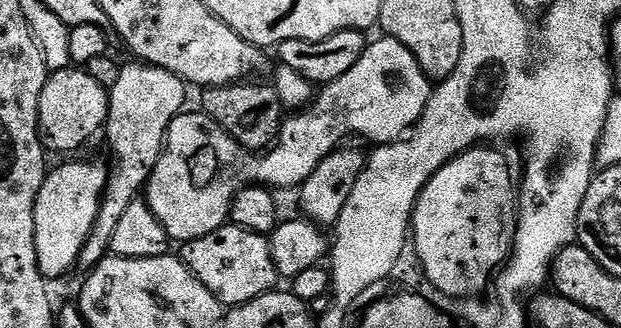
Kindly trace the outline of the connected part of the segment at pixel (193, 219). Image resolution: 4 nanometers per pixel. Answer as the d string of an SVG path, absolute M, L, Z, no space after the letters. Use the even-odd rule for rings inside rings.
M380 38L368 45L365 52L335 82L324 85L314 95L308 110L298 111L290 115L281 125L281 135L268 150L258 154L235 142L223 126L216 124L210 116L200 111L186 111L176 116L171 122L165 138L165 150L155 166L152 176L147 181L147 203L164 226L170 241L185 240L192 242L219 230L229 220L229 211L233 208L233 200L237 191L246 186L272 186L277 188L296 189L332 152L346 143L348 136L362 136L370 140L370 145L380 146L400 140L419 122L429 97L433 95L434 85L429 76L419 66L415 54L403 46L403 42Z

